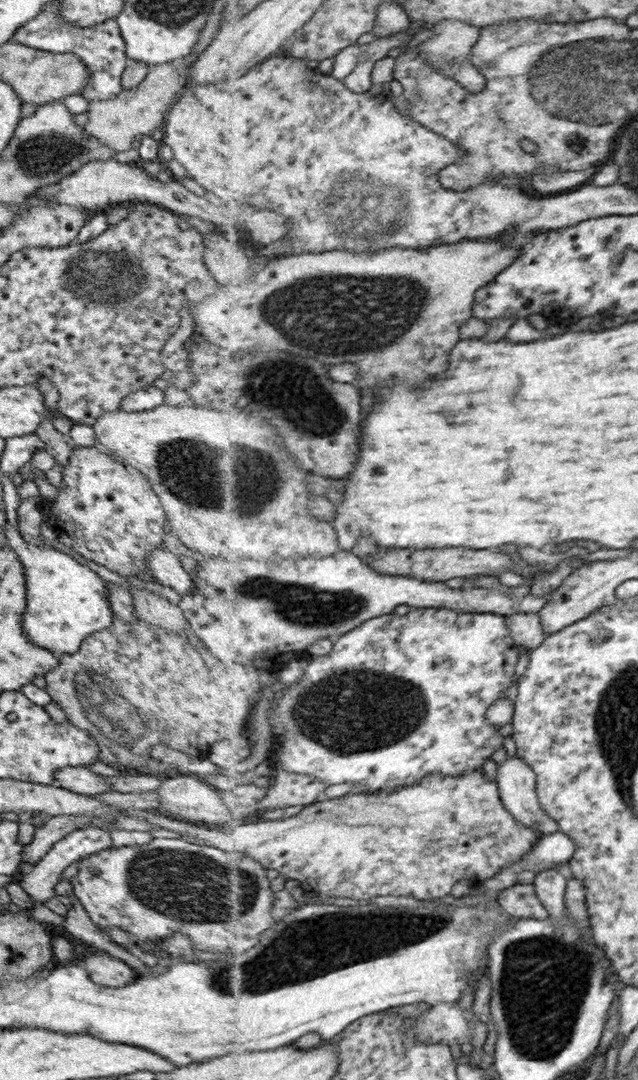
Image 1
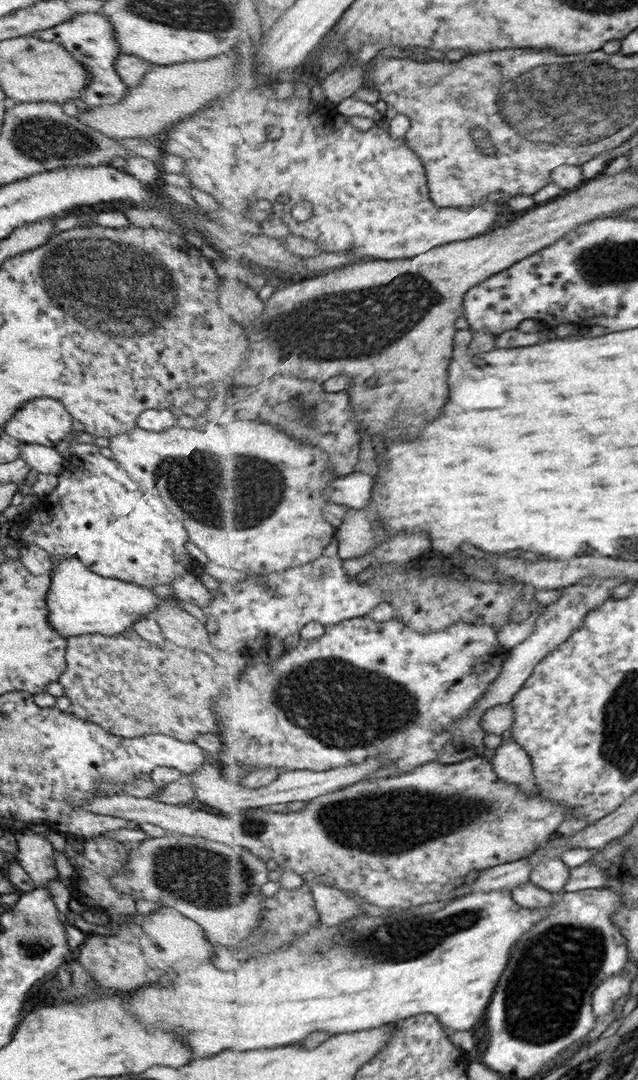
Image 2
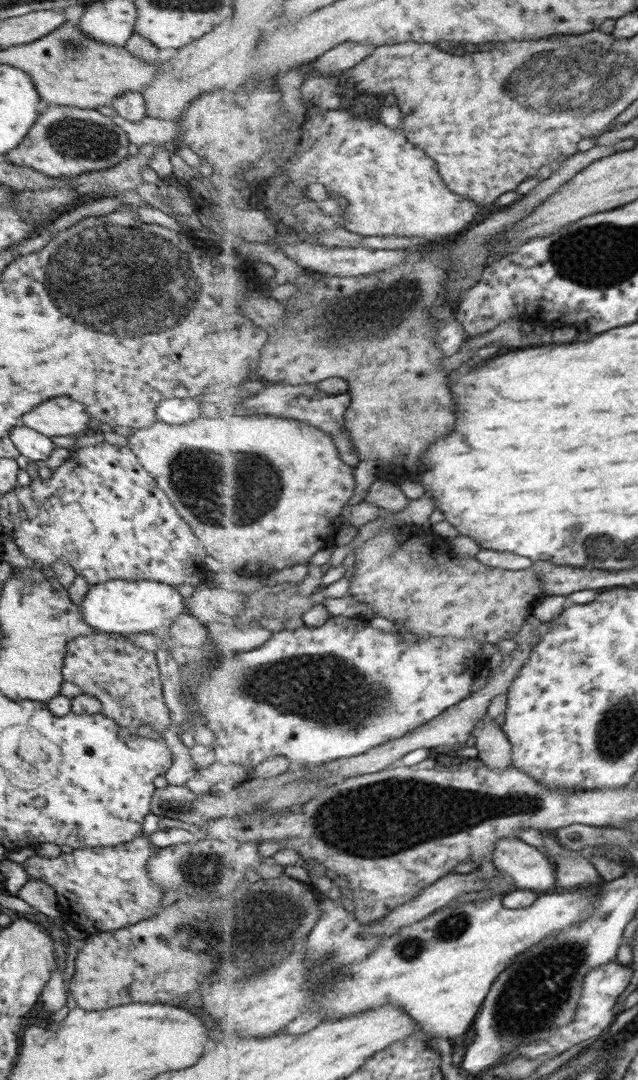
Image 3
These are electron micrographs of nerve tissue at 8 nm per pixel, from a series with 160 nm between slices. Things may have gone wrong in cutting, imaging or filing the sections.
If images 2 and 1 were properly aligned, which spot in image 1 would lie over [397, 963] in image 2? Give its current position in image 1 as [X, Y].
[385, 955]

